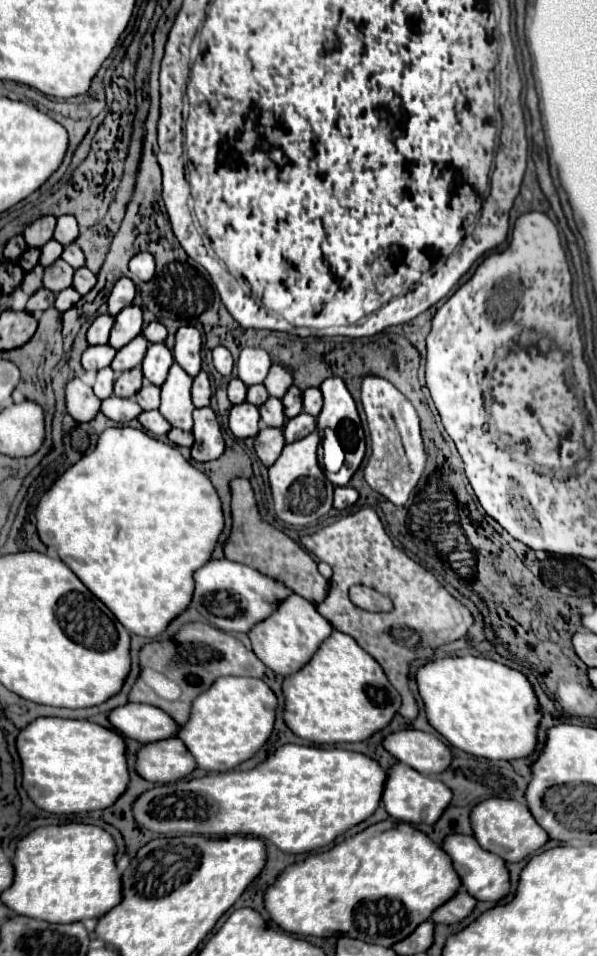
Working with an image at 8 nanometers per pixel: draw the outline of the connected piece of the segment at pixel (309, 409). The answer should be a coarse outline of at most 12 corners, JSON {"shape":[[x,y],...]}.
{"shape":[[321,390],[303,392],[303,412],[317,416],[321,410]]}

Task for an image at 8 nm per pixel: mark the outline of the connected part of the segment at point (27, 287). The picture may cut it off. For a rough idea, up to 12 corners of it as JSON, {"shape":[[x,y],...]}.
{"shape":[[43,266],[25,274],[21,290],[27,296],[43,288]]}

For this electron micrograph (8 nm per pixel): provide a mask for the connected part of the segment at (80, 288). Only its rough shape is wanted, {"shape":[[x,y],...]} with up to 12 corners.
{"shape":[[79,268],[73,288],[79,294],[89,294],[97,284],[97,276]]}

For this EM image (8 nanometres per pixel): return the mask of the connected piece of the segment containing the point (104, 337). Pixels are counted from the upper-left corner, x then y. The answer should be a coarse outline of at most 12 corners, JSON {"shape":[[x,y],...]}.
{"shape":[[97,316],[87,332],[91,346],[109,344],[115,318]]}

